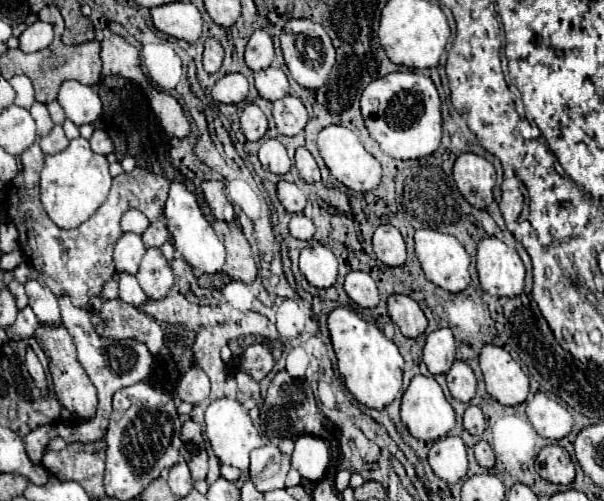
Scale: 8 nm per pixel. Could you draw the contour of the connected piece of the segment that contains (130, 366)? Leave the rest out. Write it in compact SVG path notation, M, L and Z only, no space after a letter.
M62 293L58 297L58 305L60 305L60 313L62 313L62 323L68 327L70 335L74 337L74 343L78 349L78 361L82 363L82 367L88 373L94 387L98 389L98 413L92 421L86 421L84 425L78 425L78 427L64 427L64 423L56 423L56 425L40 427L40 429L34 429L28 433L24 437L24 443L28 447L28 453L30 453L30 459L33 463L42 460L43 449L46 447L48 439L54 439L56 435L60 435L62 439L68 439L68 443L72 443L72 441L86 443L86 441L100 439L104 429L108 427L108 419L110 419L110 411L112 411L112 395L126 385L134 385L134 383L142 381L146 377L146 371L152 369L152 355L150 355L146 345L132 341L132 339L114 341L114 339L106 339L106 337L96 335L92 329L92 323L90 323L90 311L76 309L70 303L70 297L66 293Z

